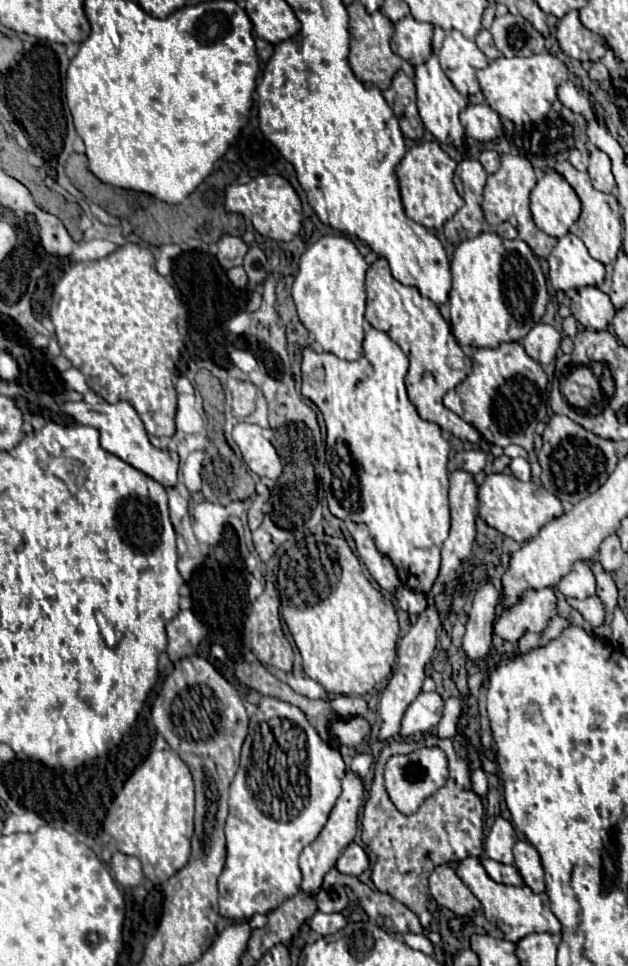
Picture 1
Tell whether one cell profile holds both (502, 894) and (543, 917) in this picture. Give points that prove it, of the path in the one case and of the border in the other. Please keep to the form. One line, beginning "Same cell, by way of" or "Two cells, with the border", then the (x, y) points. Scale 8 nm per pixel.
Same cell, by way of (523, 917)

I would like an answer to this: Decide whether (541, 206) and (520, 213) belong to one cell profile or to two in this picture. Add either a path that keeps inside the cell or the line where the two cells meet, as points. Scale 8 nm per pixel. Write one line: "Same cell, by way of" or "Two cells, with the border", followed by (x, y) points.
Two cells, with the border (539, 177), (536, 186), (530, 193), (530, 209), (533, 220), (546, 235), (557, 240)

